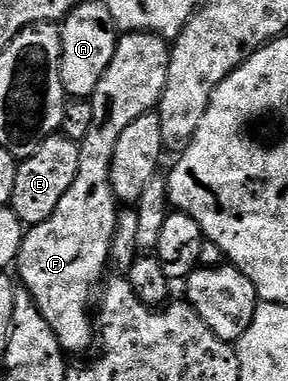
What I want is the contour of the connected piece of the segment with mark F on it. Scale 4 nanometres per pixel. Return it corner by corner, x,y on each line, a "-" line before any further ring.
128,31
116,38
113,59
109,61
103,76
97,81
95,92
91,94
89,100
93,121
89,125
89,131
79,143
79,160
73,183
69,185
65,197
57,201
57,209
53,209
50,217
34,224
24,234
17,260
18,282
33,297
41,317
45,317
49,329
55,334
64,352
83,351
90,343
92,346
93,319
90,314
87,316
87,302
91,299
91,286
95,282
96,284
100,282
99,277
103,269
108,268
111,239
116,231
117,200
109,177
113,145
117,145
117,137
121,135
121,129
125,129
125,125
158,108
159,98
165,89
170,56
171,48
168,40
161,35
154,35
152,31

